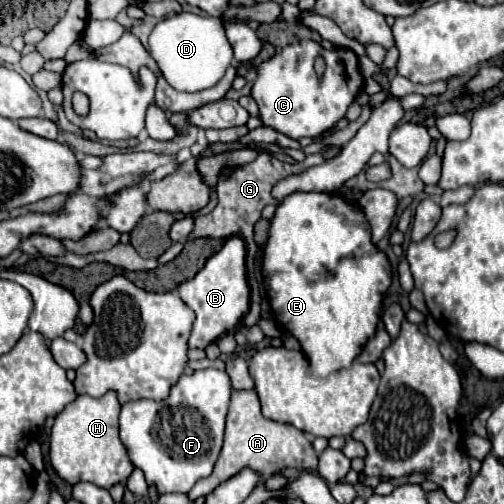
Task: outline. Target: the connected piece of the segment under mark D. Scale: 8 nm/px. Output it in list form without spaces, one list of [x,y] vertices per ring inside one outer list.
[[[180,12],[176,16],[170,16],[162,22],[158,22],[150,34],[150,56],[156,60],[162,76],[166,78],[166,82],[180,90],[180,92],[200,92],[206,88],[212,88],[214,84],[218,84],[218,80],[222,80],[222,76],[226,74],[226,68],[232,64],[232,46],[226,40],[224,34],[224,24],[220,18],[212,18],[212,16],[196,16],[190,12]]]

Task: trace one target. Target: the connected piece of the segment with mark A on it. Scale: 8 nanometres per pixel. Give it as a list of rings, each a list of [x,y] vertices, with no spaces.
[[[234,390],[228,418],[226,418],[226,434],[224,434],[224,446],[220,458],[214,466],[214,472],[208,478],[198,480],[196,486],[188,492],[188,498],[196,500],[200,496],[208,496],[216,486],[236,476],[242,468],[252,468],[262,476],[272,476],[282,468],[316,470],[316,466],[318,466],[318,456],[304,432],[296,430],[290,424],[280,424],[264,418],[254,390]]]

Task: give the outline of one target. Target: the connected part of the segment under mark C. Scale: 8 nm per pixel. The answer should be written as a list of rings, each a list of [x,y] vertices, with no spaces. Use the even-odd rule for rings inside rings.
[[[304,40],[286,46],[282,52],[276,52],[258,68],[258,80],[252,86],[252,98],[260,108],[264,126],[276,128],[278,132],[298,140],[304,136],[314,138],[342,120],[360,90],[362,74],[358,70],[358,58],[352,50],[324,50],[318,42]],[[318,56],[322,56],[326,62],[326,72],[322,78],[318,78],[314,72],[314,60]]]

